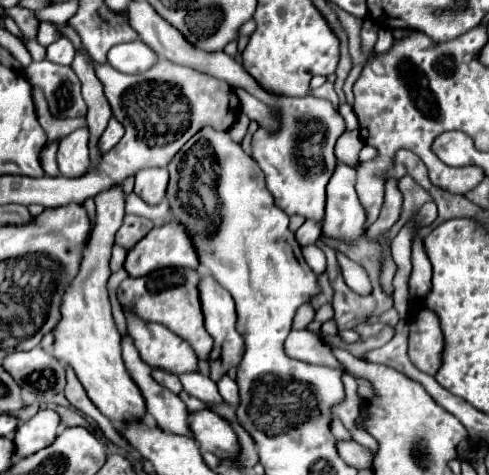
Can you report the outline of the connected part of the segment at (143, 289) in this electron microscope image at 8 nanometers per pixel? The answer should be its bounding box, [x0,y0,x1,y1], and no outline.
[117,268,213,362]

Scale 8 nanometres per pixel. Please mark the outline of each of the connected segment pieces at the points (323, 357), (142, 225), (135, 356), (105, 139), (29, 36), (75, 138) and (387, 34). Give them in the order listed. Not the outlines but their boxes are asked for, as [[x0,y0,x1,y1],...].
[[285,330,345,370],[115,214,153,248],[123,336,193,438],[99,118,123,154],[9,6,39,40],[57,126,89,178],[375,28,393,52]]

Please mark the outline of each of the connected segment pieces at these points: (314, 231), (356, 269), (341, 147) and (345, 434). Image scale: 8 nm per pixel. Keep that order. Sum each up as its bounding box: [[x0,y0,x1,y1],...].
[[295,220,321,246],[336,252,372,294],[335,132,363,166],[331,418,353,440]]

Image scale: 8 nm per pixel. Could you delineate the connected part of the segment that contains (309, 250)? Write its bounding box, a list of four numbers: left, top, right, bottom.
[303,246,326,275]

